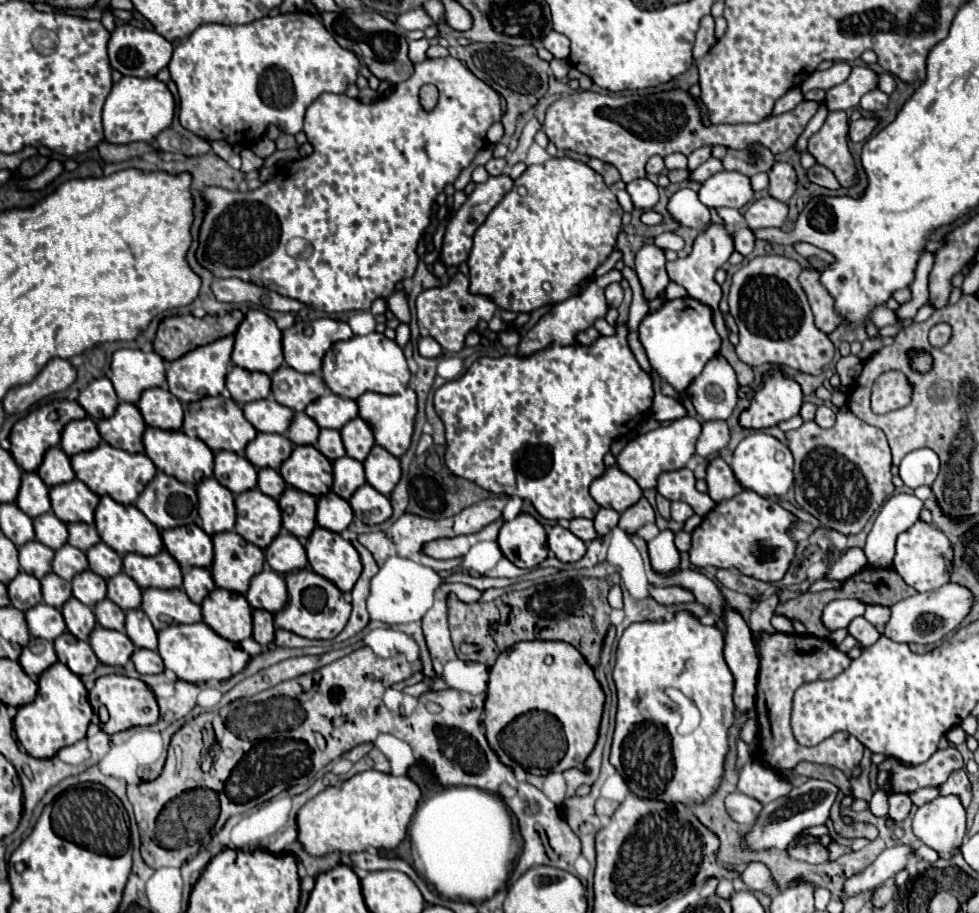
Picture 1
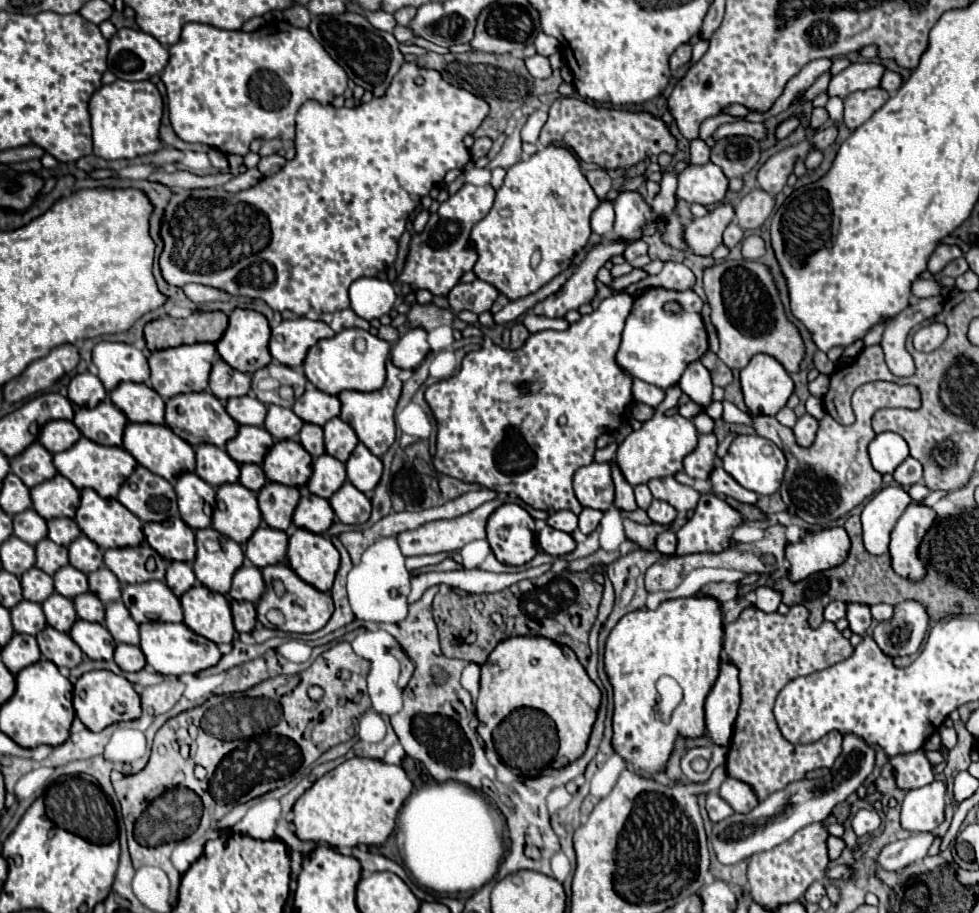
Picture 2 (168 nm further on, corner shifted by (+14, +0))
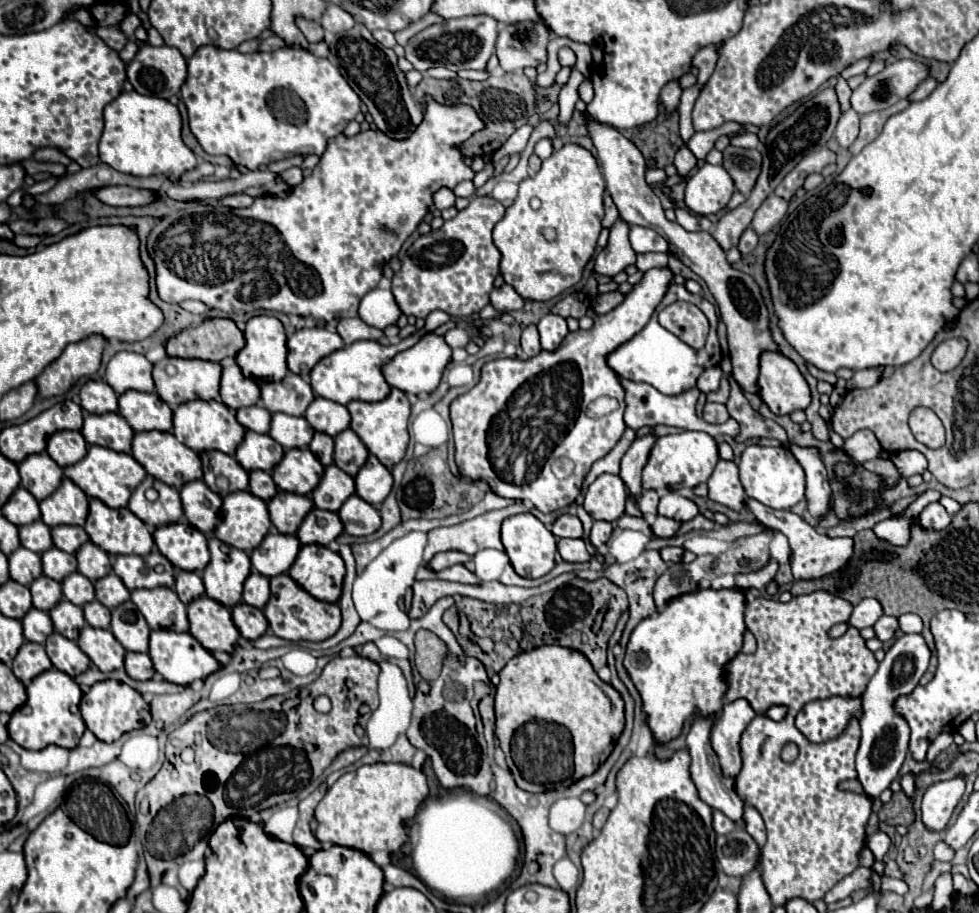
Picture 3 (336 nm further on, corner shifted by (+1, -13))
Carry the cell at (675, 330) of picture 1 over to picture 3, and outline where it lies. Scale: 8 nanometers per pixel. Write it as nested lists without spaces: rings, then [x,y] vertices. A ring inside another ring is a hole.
[[[671,285],[669,291],[665,293],[663,301],[659,303],[659,307],[655,309],[655,315],[651,317],[651,321],[637,333],[633,335],[627,343],[619,345],[615,351],[611,351],[611,355],[607,355],[607,365],[621,377],[625,379],[631,379],[631,381],[643,381],[643,383],[649,383],[653,385],[657,391],[665,393],[665,395],[679,395],[683,393],[685,389],[691,389],[695,387],[695,381],[697,377],[709,369],[709,367],[715,367],[721,363],[721,347],[719,347],[719,339],[717,336],[717,326],[719,323],[719,317],[716,312],[715,306],[711,305],[707,299],[703,299],[701,295],[695,295],[695,293],[689,293],[685,289],[685,285]],[[675,301],[689,301],[693,305],[697,305],[705,317],[709,319],[711,323],[711,331],[709,331],[709,337],[707,337],[707,343],[703,349],[693,349],[689,345],[685,345],[679,337],[675,337],[673,333],[669,333],[667,329],[663,329],[657,321],[657,313],[661,309],[665,309],[667,305],[675,303]]]

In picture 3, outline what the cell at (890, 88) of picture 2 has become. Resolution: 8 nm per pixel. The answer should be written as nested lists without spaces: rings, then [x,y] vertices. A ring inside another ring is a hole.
[[[929,77],[927,81],[923,81],[923,83],[917,87],[915,93],[911,93],[909,99],[911,99],[911,101],[921,101],[921,99],[925,99],[927,95],[931,95],[935,87],[937,87],[937,79],[935,79],[935,77]]]

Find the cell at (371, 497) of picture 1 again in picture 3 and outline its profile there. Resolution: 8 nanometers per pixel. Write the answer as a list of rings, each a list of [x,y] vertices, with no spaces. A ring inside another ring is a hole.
[[[351,495],[347,503],[343,503],[343,507],[337,511],[337,515],[343,521],[345,533],[355,537],[371,535],[381,527],[381,517],[377,509],[373,509],[367,501],[357,495]]]

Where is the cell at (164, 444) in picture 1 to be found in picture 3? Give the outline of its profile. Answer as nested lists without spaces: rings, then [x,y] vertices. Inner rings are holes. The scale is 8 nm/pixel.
[[[141,431],[141,433],[135,433],[131,453],[151,477],[155,477],[155,479],[159,479],[159,481],[163,481],[171,487],[177,487],[177,489],[183,487],[185,483],[193,481],[193,479],[203,477],[199,455],[195,451],[191,451],[187,445],[179,443],[175,439],[175,435],[169,433],[169,431]]]

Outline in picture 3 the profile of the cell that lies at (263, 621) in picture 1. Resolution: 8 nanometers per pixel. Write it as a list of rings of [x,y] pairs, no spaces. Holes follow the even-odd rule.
[[[247,603],[235,605],[235,607],[231,609],[231,617],[233,617],[233,623],[235,623],[235,627],[239,629],[241,637],[245,637],[245,639],[249,639],[249,641],[253,641],[253,639],[265,635],[267,627],[269,627],[269,623],[267,623],[263,611],[257,609],[257,607],[251,607],[251,605],[247,605]]]

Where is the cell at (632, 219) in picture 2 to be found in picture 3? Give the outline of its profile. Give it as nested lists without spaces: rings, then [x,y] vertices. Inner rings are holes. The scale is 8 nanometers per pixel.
[[[633,225],[629,239],[631,239],[635,253],[649,253],[649,251],[667,253],[669,251],[669,243],[657,231],[651,231],[651,229],[645,229],[645,227]]]

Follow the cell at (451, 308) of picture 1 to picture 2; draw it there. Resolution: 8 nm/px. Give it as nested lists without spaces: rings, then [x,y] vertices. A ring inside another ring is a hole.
[[[474,280],[470,284],[458,284],[448,294],[448,304],[454,314],[462,310],[470,310],[474,314],[488,312],[492,302],[498,298],[498,290],[486,282]]]

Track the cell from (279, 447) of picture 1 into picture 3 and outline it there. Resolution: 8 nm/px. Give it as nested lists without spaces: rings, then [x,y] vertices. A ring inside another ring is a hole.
[[[247,431],[245,439],[237,447],[235,459],[239,459],[245,471],[261,469],[271,473],[273,467],[283,459],[283,455],[285,449],[279,443],[275,443],[275,439],[255,431]]]

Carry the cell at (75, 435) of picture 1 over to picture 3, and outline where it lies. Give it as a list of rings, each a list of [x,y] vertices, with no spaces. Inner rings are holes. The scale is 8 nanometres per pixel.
[[[57,431],[51,439],[47,439],[47,453],[63,469],[85,457],[87,441],[81,431]]]

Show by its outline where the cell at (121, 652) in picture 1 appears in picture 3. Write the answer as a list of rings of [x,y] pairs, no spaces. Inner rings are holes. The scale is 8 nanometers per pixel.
[[[91,625],[83,627],[77,639],[83,653],[97,665],[99,671],[115,671],[123,667],[125,649],[121,643],[111,635],[109,629],[95,629]]]

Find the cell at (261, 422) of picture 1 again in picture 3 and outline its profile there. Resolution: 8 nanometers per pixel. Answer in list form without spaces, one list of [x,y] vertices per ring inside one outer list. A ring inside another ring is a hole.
[[[251,405],[251,407],[241,407],[237,409],[237,421],[255,433],[267,433],[271,425],[271,413],[261,407],[261,405]]]

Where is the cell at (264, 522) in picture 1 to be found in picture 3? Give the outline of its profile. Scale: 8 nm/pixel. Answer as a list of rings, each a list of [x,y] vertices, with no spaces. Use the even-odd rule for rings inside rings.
[[[235,491],[235,495],[223,497],[219,523],[213,535],[227,545],[251,553],[269,533],[269,527],[271,521],[265,501],[249,491]]]

